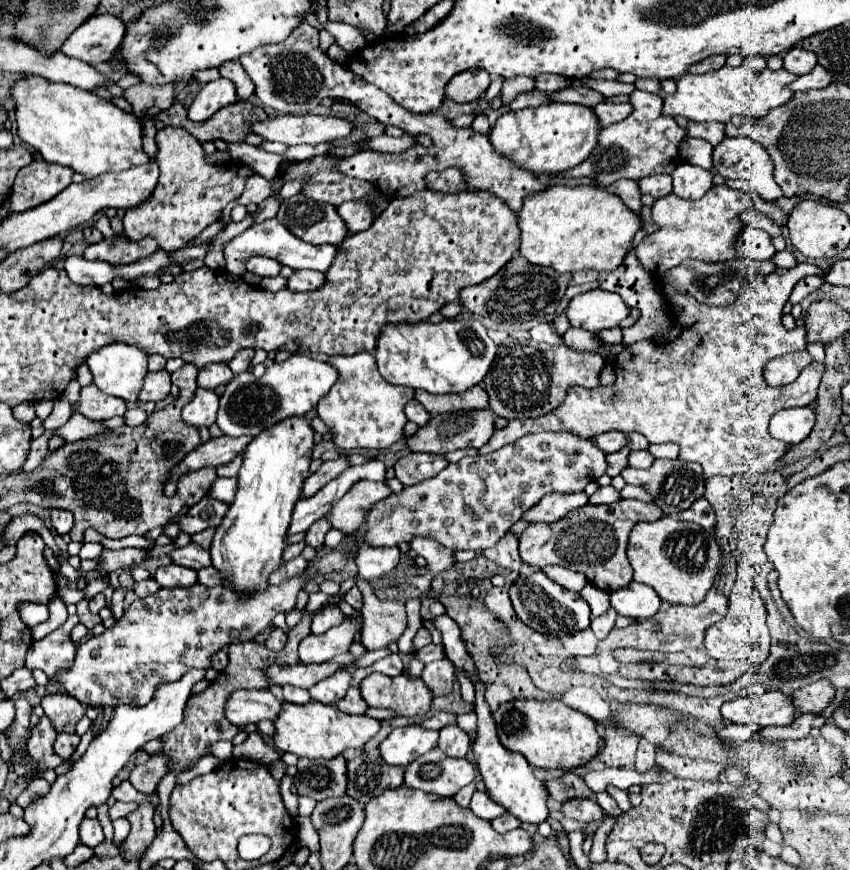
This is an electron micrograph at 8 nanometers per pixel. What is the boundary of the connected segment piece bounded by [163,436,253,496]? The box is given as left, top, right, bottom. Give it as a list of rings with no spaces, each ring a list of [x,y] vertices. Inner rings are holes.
[[[221,436],[221,438],[213,438],[209,442],[203,442],[201,446],[197,446],[195,450],[191,450],[185,460],[181,460],[181,464],[173,466],[169,480],[163,486],[165,496],[173,496],[175,488],[177,488],[177,478],[181,478],[181,474],[185,472],[193,472],[193,470],[201,470],[205,466],[223,466],[227,462],[231,462],[237,454],[241,454],[245,450],[245,446],[251,442],[253,438],[231,438],[231,436]]]

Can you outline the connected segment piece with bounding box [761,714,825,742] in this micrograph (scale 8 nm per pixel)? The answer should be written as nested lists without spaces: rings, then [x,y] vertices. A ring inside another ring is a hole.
[[[797,714],[797,718],[793,720],[793,724],[789,726],[777,726],[777,728],[763,728],[761,736],[769,742],[775,740],[787,740],[787,738],[805,738],[807,734],[811,734],[813,730],[821,728],[825,724],[825,718],[821,714]]]

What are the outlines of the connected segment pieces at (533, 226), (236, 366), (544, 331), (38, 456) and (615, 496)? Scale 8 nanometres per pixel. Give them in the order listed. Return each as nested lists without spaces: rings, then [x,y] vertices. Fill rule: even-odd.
[[[549,186],[541,194],[529,194],[523,198],[523,208],[517,214],[519,230],[521,230],[521,248],[519,254],[527,258],[531,264],[537,266],[549,266],[557,270],[559,274],[565,272],[579,272],[579,270],[615,270],[635,236],[635,232],[641,228],[641,218],[631,212],[623,200],[617,194],[609,194],[607,190],[601,190],[597,186]]]
[[[247,348],[247,350],[239,350],[239,352],[233,356],[233,360],[229,362],[229,368],[233,370],[233,374],[241,374],[241,372],[249,370],[253,354],[255,354],[255,350],[251,350],[251,348]]]
[[[547,322],[545,324],[537,324],[535,328],[531,328],[529,334],[531,334],[531,338],[535,342],[547,342],[547,344],[553,344],[553,346],[557,346],[557,344],[563,342],[559,336],[553,334],[553,330],[551,330],[551,326]]]
[[[47,430],[41,438],[37,438],[37,440],[33,440],[31,442],[31,452],[29,452],[29,458],[25,460],[25,464],[23,464],[23,470],[25,472],[31,472],[31,470],[35,470],[41,462],[43,462],[43,458],[49,454],[49,438],[53,436],[53,432],[51,430]]]
[[[603,486],[603,488],[597,488],[595,494],[589,496],[589,502],[591,504],[613,504],[619,500],[619,492],[613,488],[613,486]]]

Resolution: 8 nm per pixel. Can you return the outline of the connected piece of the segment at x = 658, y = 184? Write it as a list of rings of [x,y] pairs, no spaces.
[[[657,174],[657,176],[641,178],[639,188],[643,194],[651,194],[653,198],[663,198],[665,194],[671,194],[671,176],[669,174]]]

